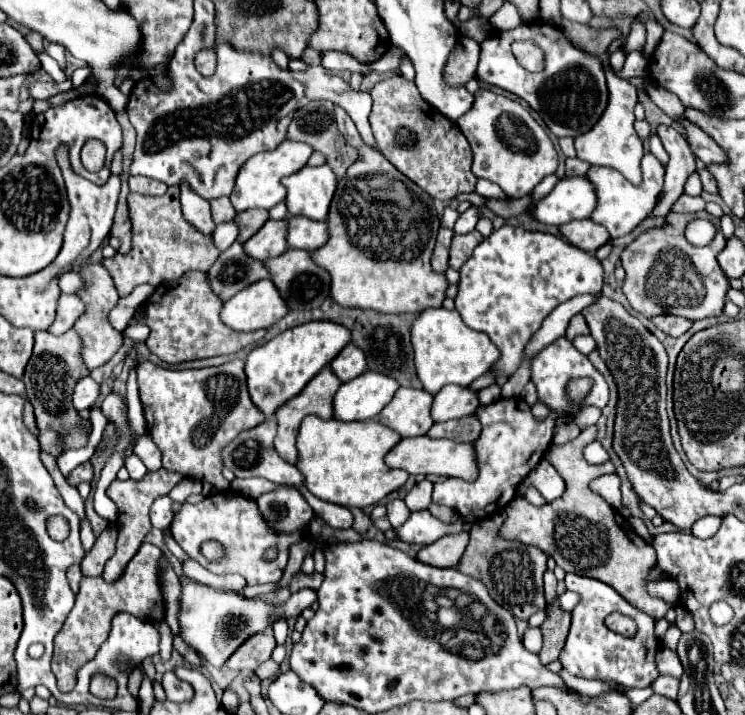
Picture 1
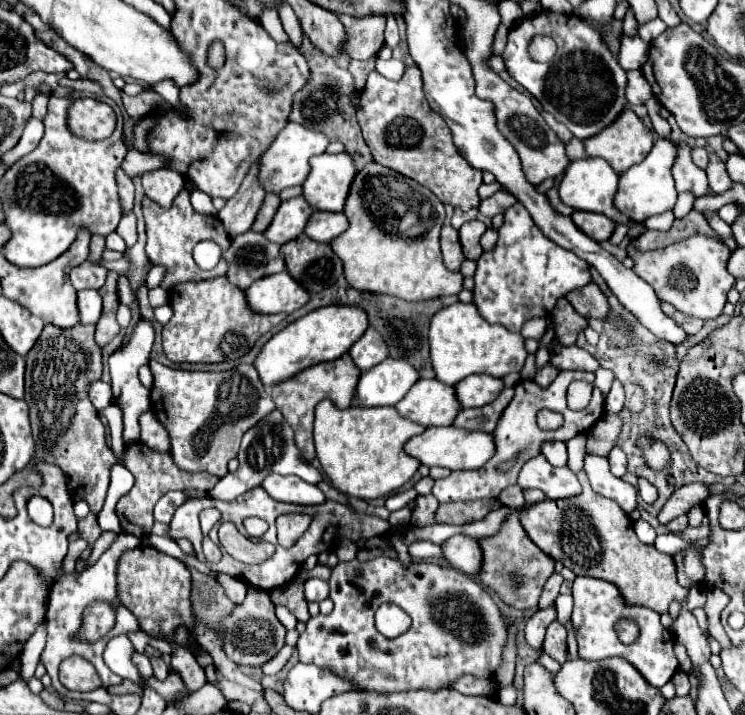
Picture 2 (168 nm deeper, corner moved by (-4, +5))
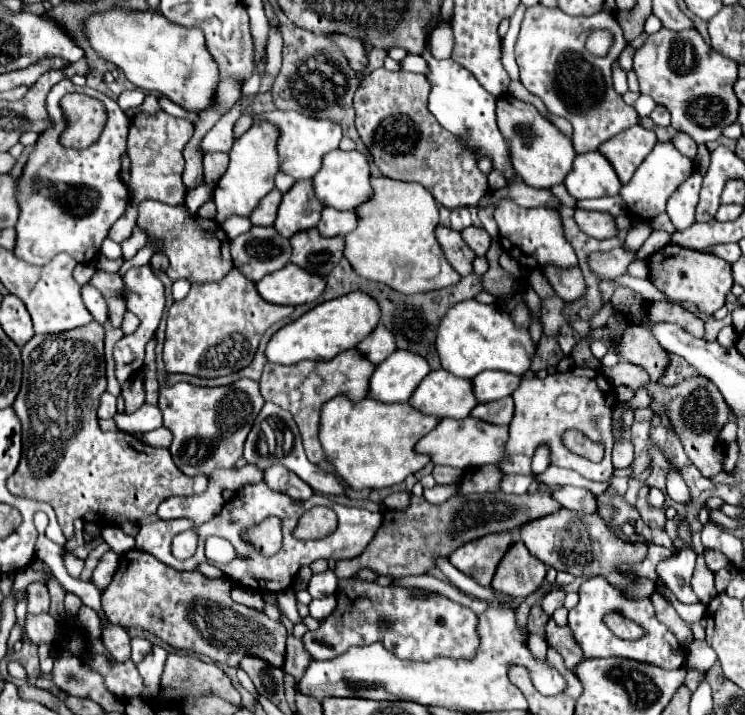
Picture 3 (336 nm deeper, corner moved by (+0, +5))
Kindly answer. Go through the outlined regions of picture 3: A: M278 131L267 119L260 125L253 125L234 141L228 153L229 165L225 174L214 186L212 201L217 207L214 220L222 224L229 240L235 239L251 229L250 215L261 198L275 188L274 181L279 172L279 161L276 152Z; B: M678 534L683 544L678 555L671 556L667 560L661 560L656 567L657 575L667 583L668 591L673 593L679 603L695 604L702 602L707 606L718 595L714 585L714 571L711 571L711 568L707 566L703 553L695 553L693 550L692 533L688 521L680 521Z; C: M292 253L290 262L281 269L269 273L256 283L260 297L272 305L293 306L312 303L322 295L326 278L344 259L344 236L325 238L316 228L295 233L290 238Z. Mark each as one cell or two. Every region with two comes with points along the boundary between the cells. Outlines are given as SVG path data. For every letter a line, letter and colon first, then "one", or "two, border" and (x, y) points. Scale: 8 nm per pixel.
A: two, border (249, 218), (241, 214), (231, 214), (222, 223)
B: two, border (696, 553), (690, 586), (700, 601)
C: two, border (289, 262), (307, 271), (325, 278)

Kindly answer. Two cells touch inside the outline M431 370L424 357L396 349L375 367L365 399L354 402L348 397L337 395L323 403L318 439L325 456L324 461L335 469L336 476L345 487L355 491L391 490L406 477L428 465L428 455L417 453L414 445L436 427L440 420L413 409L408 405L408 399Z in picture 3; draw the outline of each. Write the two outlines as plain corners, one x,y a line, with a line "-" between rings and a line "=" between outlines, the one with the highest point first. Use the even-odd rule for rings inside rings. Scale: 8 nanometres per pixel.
396,349
375,367
368,382
368,397
380,403
408,402
431,370
424,357
=
337,395
323,403
320,410
318,439
325,459
345,487
355,491
363,489
389,490
401,484
406,477
426,467
428,455
414,450
419,439
427,435
439,422
438,417
424,415
408,402
380,403
371,397
351,401

